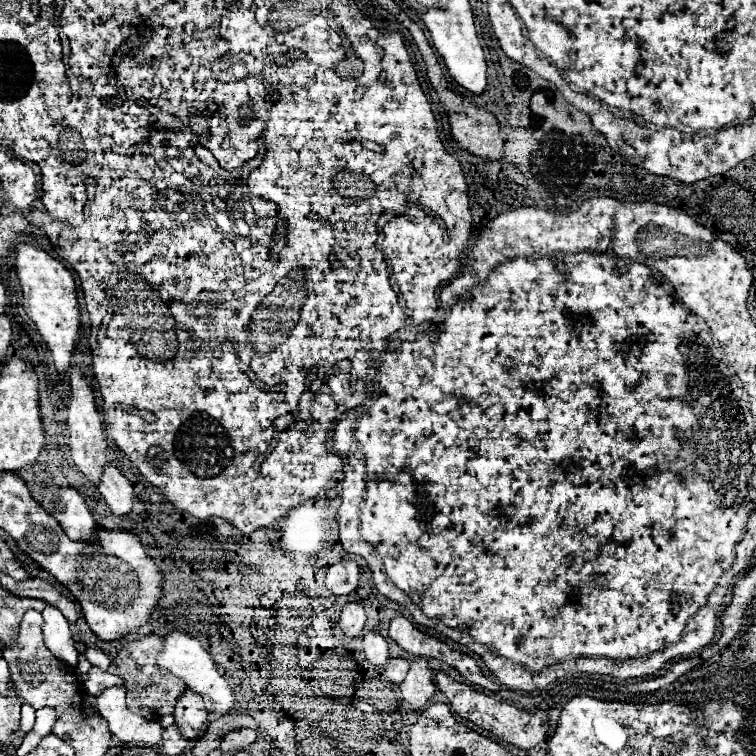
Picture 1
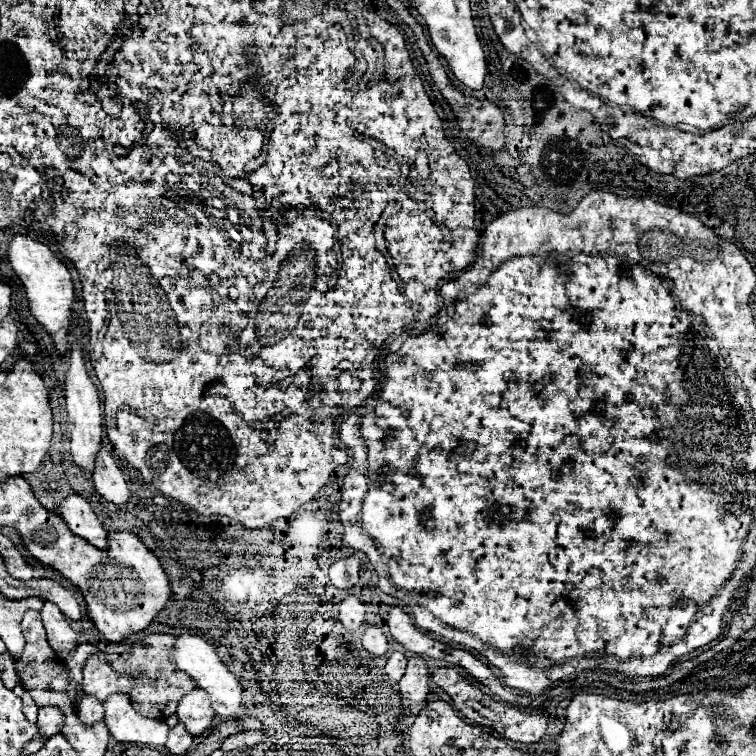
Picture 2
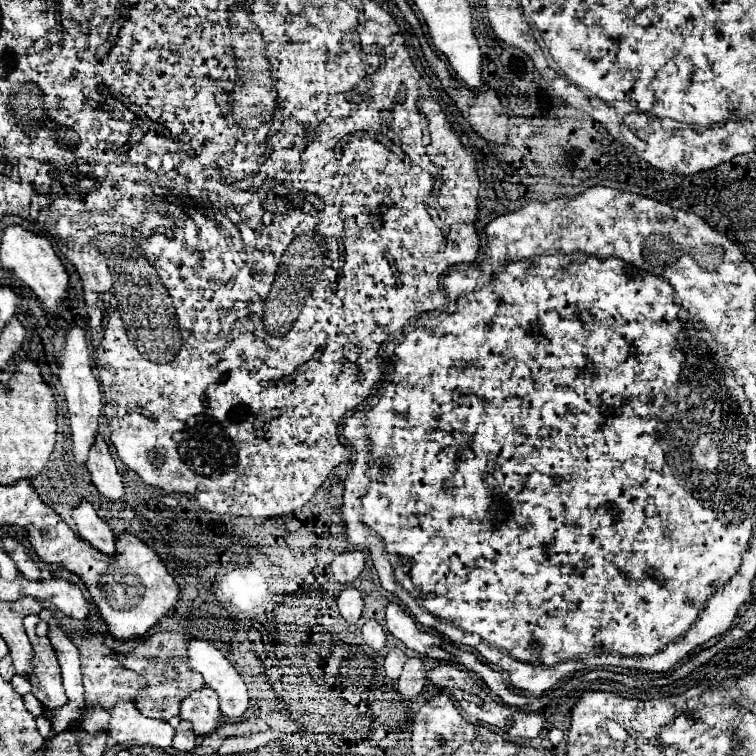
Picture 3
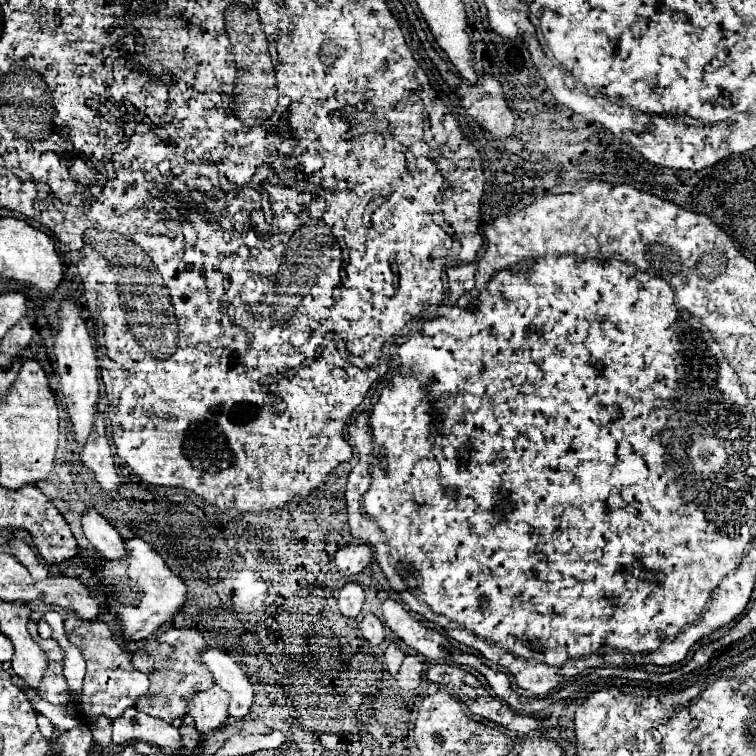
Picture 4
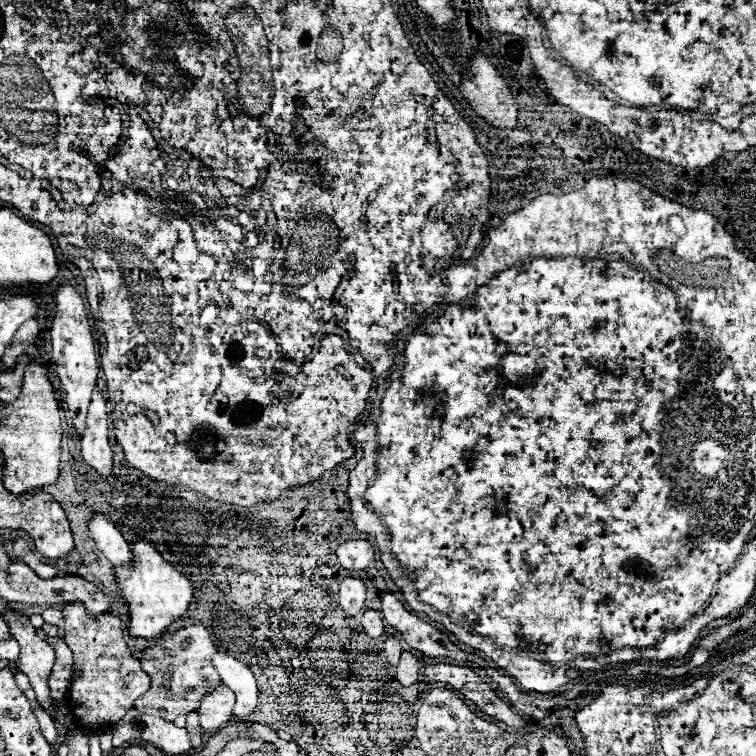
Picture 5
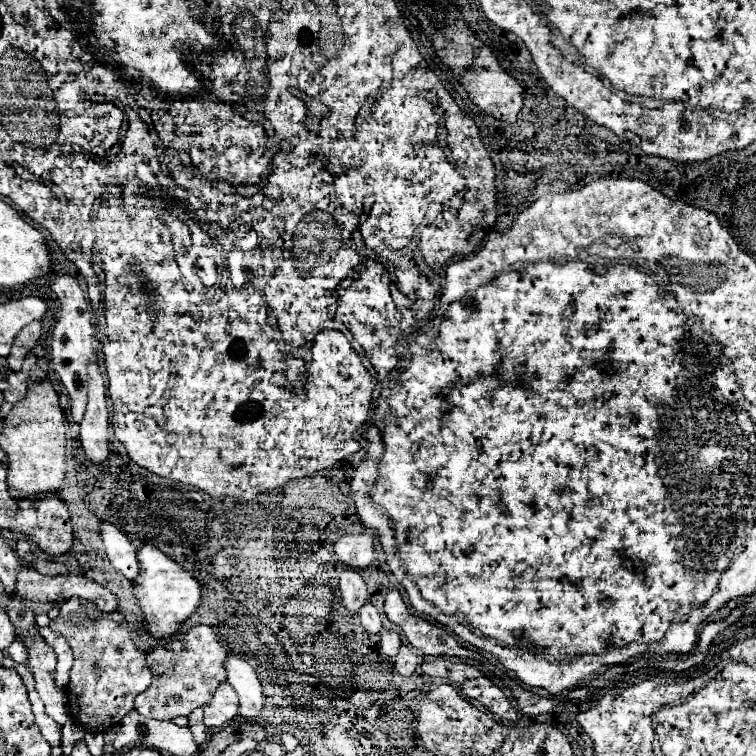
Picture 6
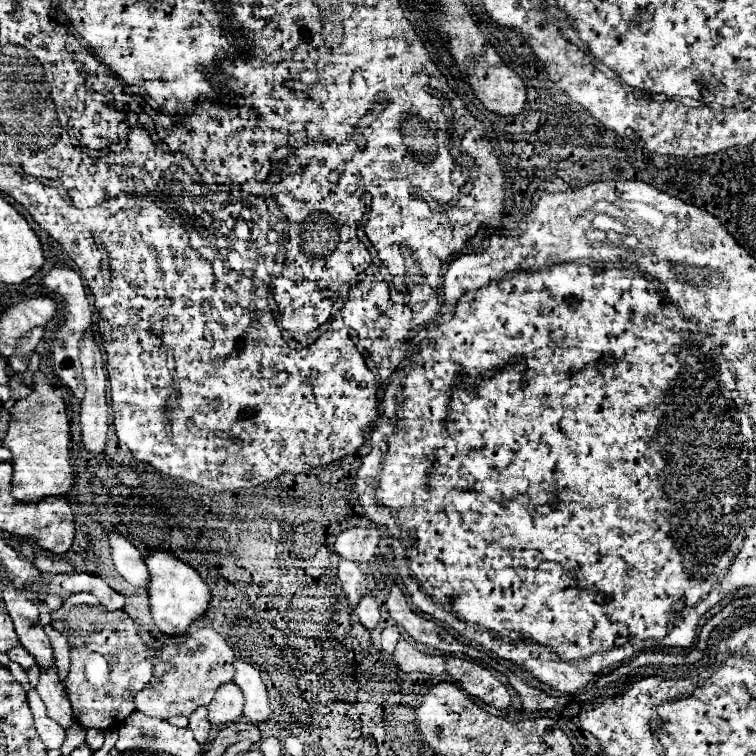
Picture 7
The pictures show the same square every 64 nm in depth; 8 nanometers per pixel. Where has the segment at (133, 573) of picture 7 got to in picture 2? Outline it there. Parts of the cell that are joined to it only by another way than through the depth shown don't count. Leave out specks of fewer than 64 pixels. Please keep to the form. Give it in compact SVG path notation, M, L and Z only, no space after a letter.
M78 494L68 496L58 506L56 514L62 516L62 520L68 524L68 528L76 536L88 540L92 546L96 546L100 550L108 550L108 530L100 524L100 520L96 518L96 514L86 498L82 498Z

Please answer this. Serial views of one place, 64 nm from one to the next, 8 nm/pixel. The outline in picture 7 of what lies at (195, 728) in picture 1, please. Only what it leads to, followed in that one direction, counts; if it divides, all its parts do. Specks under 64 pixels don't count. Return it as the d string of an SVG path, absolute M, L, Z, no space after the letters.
M228 682L216 690L214 700L208 704L208 720L212 724L234 722L242 716L244 710L244 694L234 682Z

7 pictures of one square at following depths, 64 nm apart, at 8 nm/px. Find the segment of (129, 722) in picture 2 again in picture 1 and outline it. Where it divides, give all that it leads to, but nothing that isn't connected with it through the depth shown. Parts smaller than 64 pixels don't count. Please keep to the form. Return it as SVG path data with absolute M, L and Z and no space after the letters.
M108 688L96 700L100 716L108 720L108 728L118 740L146 746L156 746L160 742L164 728L156 720L146 720L130 712L124 700L124 688Z

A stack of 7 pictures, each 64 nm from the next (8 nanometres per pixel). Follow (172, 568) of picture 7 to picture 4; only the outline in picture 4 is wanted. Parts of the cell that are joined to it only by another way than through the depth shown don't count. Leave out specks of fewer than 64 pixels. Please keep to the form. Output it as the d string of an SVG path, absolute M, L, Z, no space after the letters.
M142 538L126 540L128 556L124 560L104 560L102 566L102 590L108 594L108 604L118 614L124 638L144 640L154 636L166 622L170 622L186 602L186 584L178 578L160 554Z

